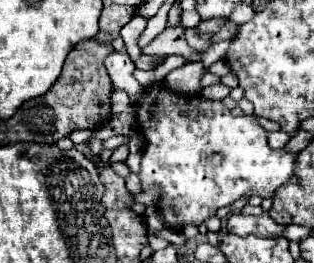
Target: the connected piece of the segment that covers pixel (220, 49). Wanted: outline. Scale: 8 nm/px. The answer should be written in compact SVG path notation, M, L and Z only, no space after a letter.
M224 40L224 42L218 42L218 44L214 44L214 46L210 46L204 54L202 54L202 64L204 64L204 68L210 68L210 64L214 64L214 62L218 62L218 60L224 60L224 56L226 56L226 52L228 52L228 40Z

